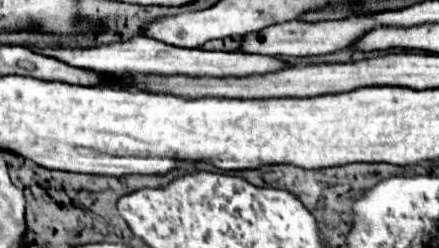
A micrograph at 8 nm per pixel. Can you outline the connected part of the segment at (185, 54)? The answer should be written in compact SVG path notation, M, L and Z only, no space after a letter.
M137 36L133 40L115 42L109 46L99 48L87 48L87 50L69 50L69 48L47 48L47 50L35 50L45 56L53 56L57 60L63 60L65 64L77 66L77 68L91 68L97 72L131 72L131 74L157 74L157 76L253 76L253 74L271 74L283 68L289 68L291 64L285 60L279 60L277 56L263 56L263 54L247 54L247 52L207 52L201 48L179 48L171 44L163 44L153 38Z

